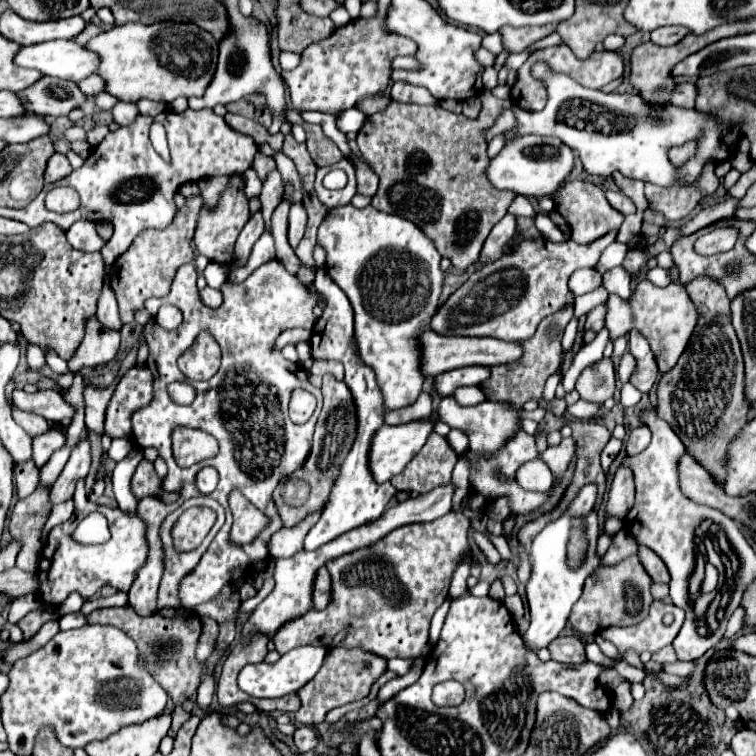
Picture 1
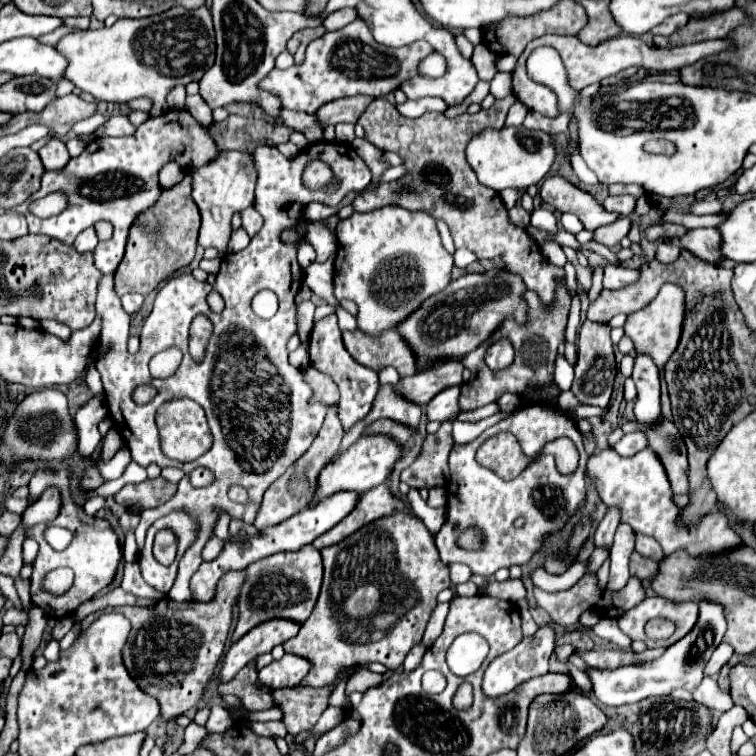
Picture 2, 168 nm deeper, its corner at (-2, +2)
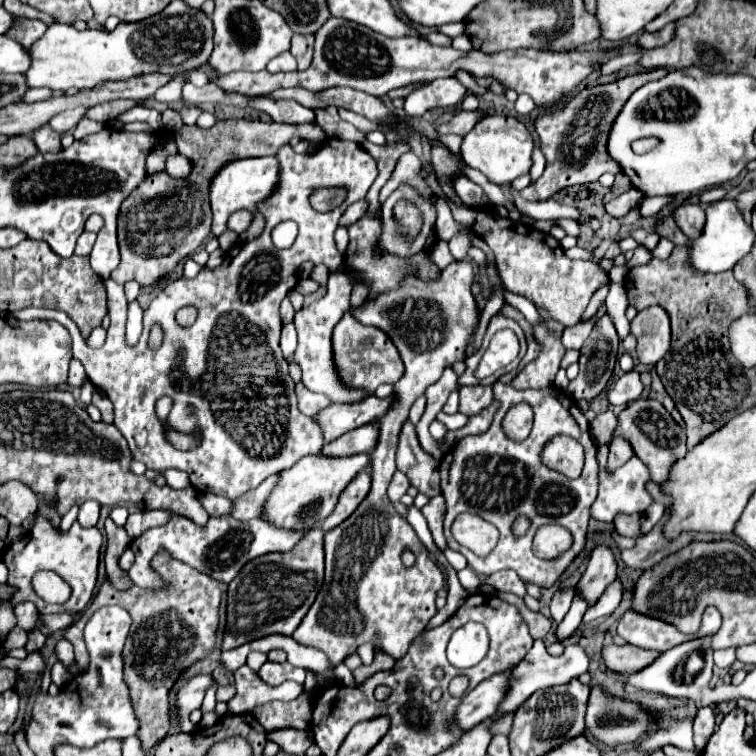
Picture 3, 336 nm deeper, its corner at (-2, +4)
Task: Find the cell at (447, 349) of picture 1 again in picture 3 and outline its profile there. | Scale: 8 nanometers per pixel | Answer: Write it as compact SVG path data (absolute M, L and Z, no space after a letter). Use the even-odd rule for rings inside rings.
M346 312L344 318L336 324L334 334L332 334L332 348L334 348L336 366L338 366L344 382L348 382L350 386L356 386L356 388L364 388L370 394L374 394L374 390L380 384L384 384L384 382L394 384L404 374L402 358L400 358L396 346L392 344L392 340L388 338L388 334L384 334L380 328L360 324L350 312Z

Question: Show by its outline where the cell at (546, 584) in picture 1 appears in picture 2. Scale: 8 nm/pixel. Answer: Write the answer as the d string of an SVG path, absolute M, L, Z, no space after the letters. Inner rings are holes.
M544 626L540 628L534 636L530 638L524 638L516 648L512 648L510 652L494 658L490 662L490 666L486 668L484 672L484 682L482 682L482 692L488 696L488 698L498 698L498 696L504 696L508 692L512 692L514 688L518 688L520 684L536 678L536 676L542 676L548 672L548 658L552 654L552 650L556 648L556 640L554 640L554 630Z

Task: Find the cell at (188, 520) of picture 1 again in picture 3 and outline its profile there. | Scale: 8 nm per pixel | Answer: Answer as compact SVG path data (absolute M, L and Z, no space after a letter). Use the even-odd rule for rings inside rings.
M160 550L160 554L152 558L152 566L170 584L166 590L152 592L132 586L126 592L116 592L108 582L104 582L94 602L82 612L80 620L64 630L64 638L68 638L74 644L74 654L80 670L86 670L88 650L82 632L88 618L106 604L118 604L130 612L132 630L126 638L126 646L122 652L124 680L130 688L134 712L140 718L138 736L142 740L144 750L150 750L154 744L158 744L170 730L168 694L174 682L182 676L184 670L188 670L188 666L212 654L220 624L220 602L222 594L228 590L228 584L216 582L206 574L198 572L196 568L174 560L166 550Z

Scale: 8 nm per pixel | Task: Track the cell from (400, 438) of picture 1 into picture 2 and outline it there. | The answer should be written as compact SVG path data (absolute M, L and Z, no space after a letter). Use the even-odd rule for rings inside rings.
M362 436L358 438L346 452L330 460L318 474L316 494L314 502L322 502L324 498L336 494L336 492L366 492L368 488L374 488L384 482L384 478L394 470L394 464L398 462L400 448L388 442L388 436Z

